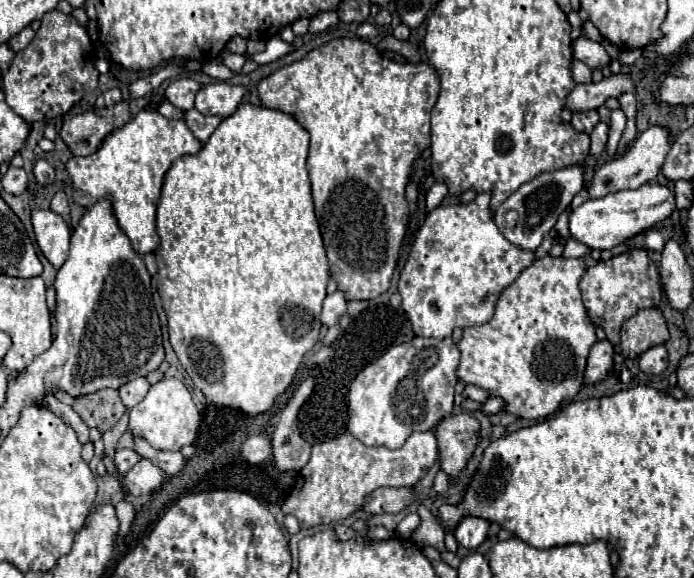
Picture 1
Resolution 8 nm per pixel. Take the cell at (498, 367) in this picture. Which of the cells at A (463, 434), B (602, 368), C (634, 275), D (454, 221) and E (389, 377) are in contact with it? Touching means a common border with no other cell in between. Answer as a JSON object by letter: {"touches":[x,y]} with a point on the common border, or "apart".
{"A":"apart","B":{"touches":[586,363]},"C":{"touches":[582,300]},"D":{"touches":[498,296]},"E":{"touches":[459,360]}}

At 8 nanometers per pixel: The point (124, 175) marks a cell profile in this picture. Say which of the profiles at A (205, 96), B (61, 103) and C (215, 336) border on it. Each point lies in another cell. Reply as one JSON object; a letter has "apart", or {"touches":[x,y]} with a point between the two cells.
{"A":"apart","B":"apart","C":{"touches":[160,192]}}

